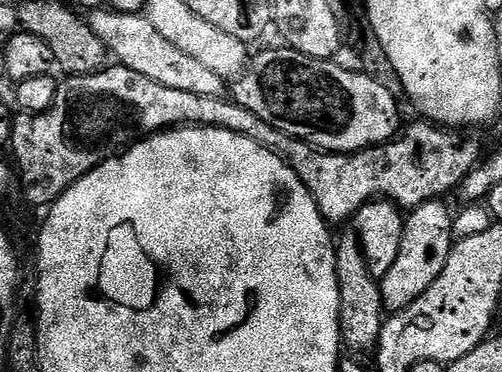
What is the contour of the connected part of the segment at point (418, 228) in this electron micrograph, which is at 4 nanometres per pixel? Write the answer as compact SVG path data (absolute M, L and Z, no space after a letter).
M439 199L426 201L421 207L406 214L401 235L401 252L393 262L393 267L389 267L387 274L379 281L384 310L399 313L409 307L409 303L417 303L417 299L421 299L421 295L425 295L425 291L433 287L433 279L437 279L437 275L445 271L445 263L453 244L453 213L443 204Z

